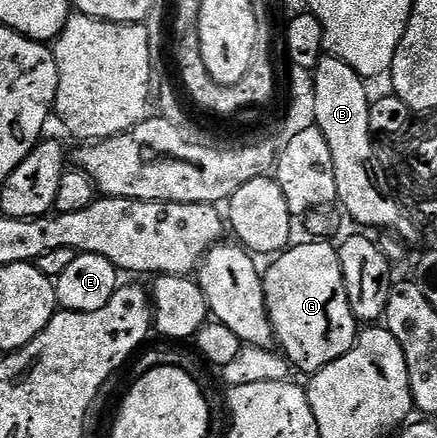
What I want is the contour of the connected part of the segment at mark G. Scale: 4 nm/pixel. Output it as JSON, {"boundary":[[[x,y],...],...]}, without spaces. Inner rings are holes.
{"boundary":[[[310,239],[304,245],[292,244],[274,258],[275,261],[263,273],[263,290],[265,301],[275,328],[275,338],[281,348],[283,357],[292,366],[306,375],[314,375],[329,363],[333,363],[341,355],[345,355],[356,343],[357,322],[349,307],[349,299],[345,291],[345,279],[341,271],[338,248],[327,239]]]}

